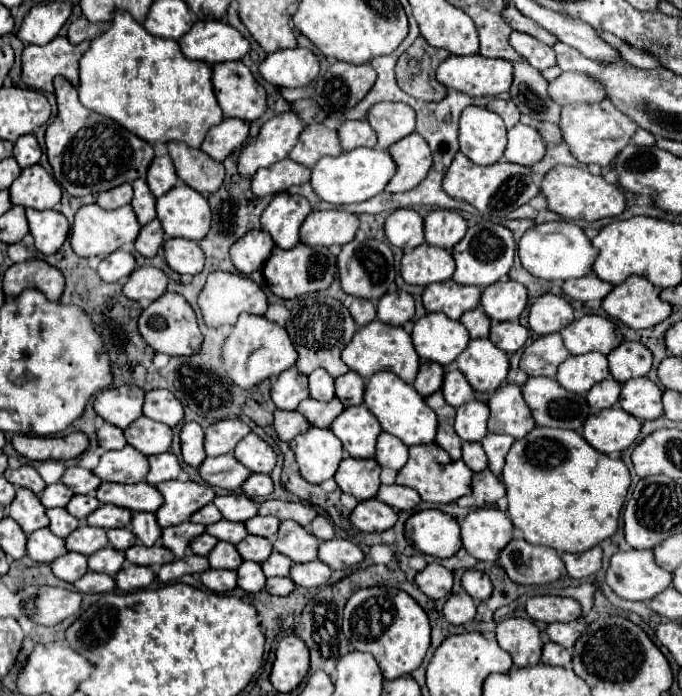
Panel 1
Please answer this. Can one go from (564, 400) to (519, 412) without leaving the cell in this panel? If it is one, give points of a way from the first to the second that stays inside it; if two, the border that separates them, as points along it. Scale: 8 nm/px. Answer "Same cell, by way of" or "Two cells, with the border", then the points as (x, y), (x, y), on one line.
Two cells, with the border (521, 388), (522, 396), (525, 398), (526, 404), (530, 407), (530, 412), (532, 413), (533, 419), (535, 420), (536, 426)

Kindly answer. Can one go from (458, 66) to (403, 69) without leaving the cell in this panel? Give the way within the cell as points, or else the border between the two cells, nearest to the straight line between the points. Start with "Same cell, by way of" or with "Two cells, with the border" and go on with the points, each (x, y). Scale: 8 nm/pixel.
Two cells, with the border (448, 90), (445, 85), (439, 83), (434, 78), (434, 74), (437, 67), (444, 63), (452, 54)

